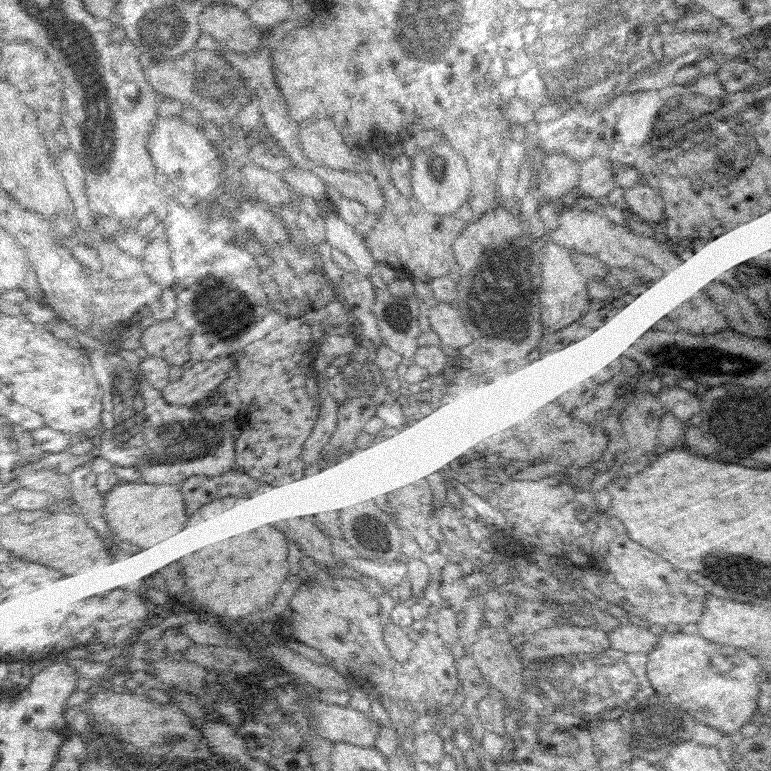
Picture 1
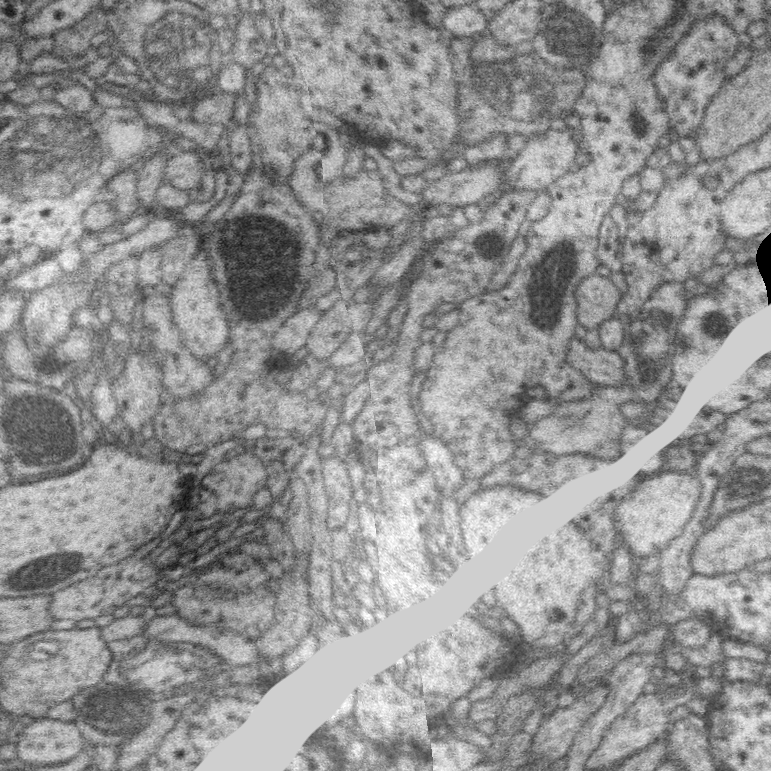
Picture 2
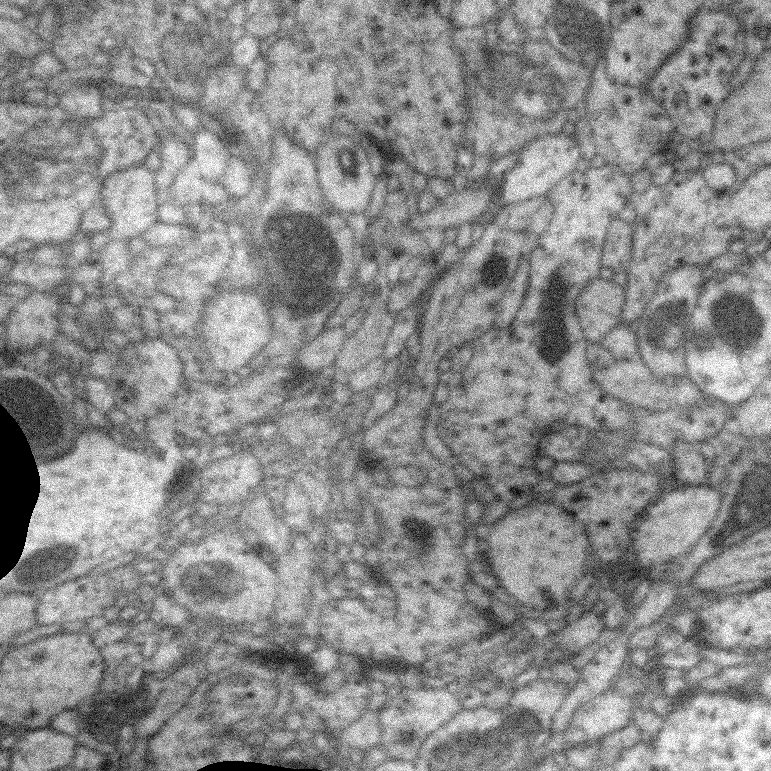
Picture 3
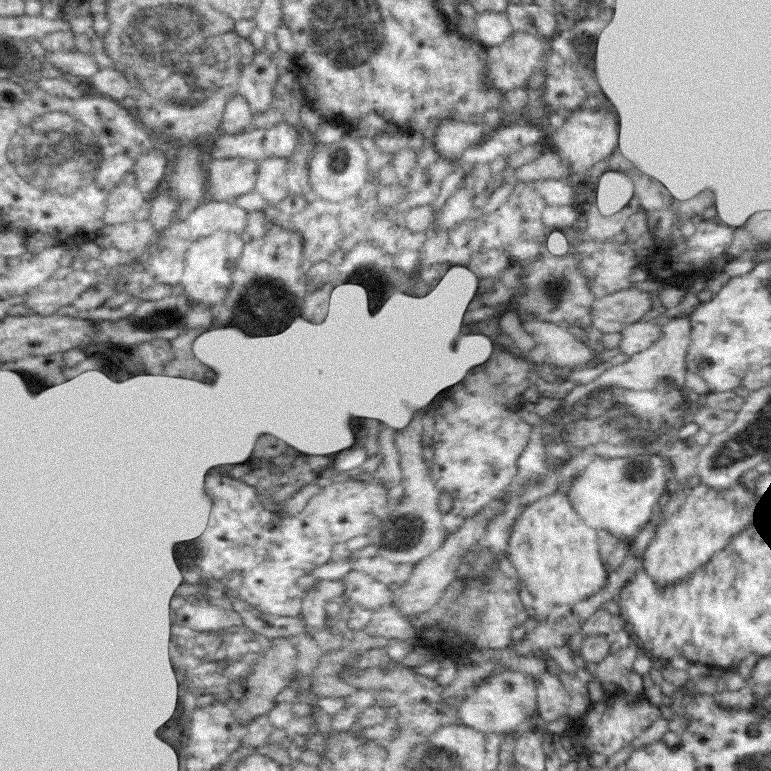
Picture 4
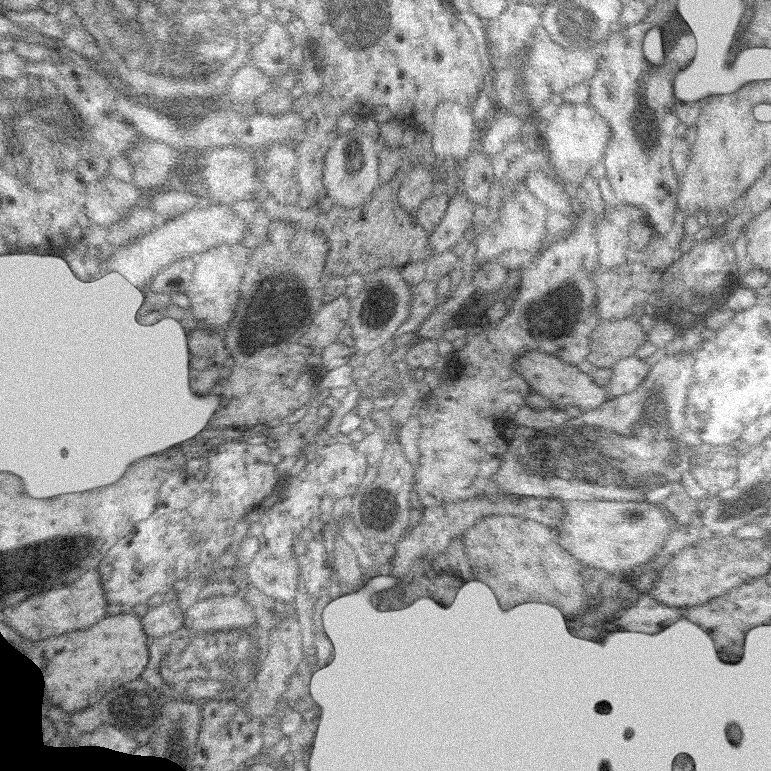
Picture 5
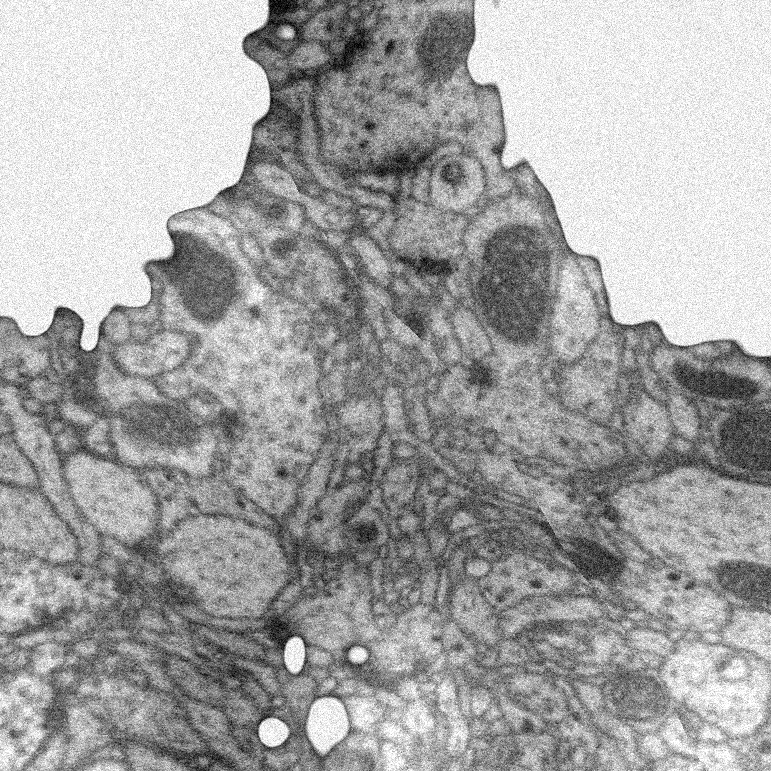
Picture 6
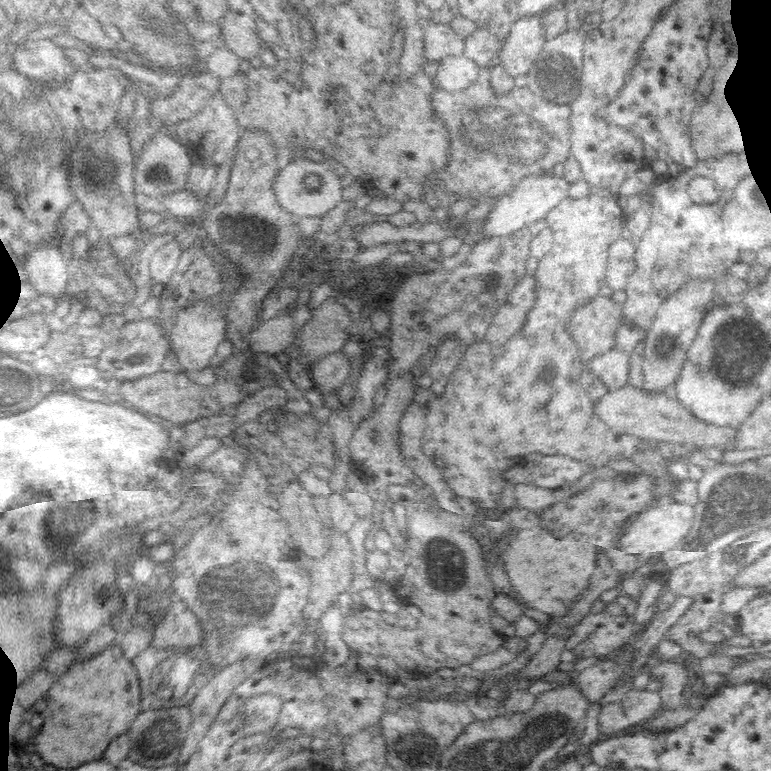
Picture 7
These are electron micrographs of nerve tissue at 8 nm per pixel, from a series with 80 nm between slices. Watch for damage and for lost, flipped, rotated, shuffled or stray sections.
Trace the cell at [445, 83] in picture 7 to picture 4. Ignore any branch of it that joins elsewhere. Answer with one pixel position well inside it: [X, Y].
[491, 29]

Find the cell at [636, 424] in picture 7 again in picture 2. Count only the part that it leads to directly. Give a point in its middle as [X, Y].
[598, 367]

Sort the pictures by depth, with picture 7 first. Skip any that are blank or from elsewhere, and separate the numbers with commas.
7, 3, 2, 6, 1, 5, 4

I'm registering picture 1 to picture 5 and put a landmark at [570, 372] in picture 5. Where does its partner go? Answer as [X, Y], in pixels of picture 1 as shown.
[201, 366]

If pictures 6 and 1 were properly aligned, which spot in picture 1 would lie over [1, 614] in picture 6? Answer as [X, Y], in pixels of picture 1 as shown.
[17, 640]

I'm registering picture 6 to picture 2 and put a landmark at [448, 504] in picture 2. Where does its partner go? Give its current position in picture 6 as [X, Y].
[294, 536]

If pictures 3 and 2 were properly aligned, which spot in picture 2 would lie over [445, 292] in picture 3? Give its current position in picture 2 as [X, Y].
[434, 257]

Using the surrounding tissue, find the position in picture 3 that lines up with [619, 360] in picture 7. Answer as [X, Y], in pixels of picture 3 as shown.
[622, 338]

